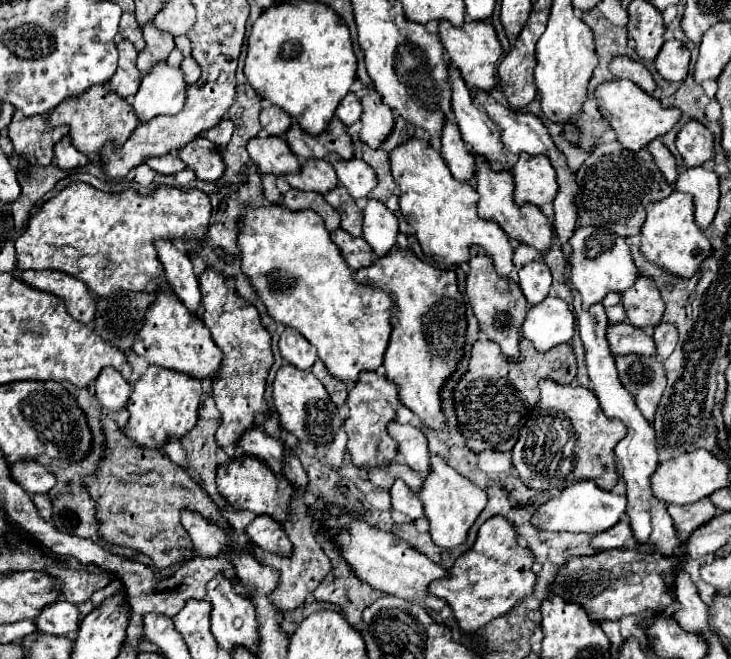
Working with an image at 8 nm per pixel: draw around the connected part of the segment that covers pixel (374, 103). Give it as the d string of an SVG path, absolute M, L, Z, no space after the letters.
M373 88L367 90L367 94L363 96L361 104L365 108L363 110L363 118L361 118L361 122L363 122L361 140L369 148L377 150L387 140L387 136L391 134L391 128L393 128L393 112L391 112L389 106L385 106L381 102L381 96Z

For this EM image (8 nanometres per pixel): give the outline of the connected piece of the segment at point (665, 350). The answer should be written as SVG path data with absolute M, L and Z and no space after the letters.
M661 322L661 324L655 328L653 338L655 338L655 344L657 344L657 358L663 360L663 358L667 358L667 356L675 350L675 346L677 346L677 338L679 338L677 326L675 326L675 324L669 324L669 322Z

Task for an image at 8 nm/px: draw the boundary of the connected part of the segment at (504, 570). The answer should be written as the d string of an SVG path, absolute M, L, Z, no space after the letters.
M493 516L481 526L475 546L457 558L451 576L433 582L429 592L449 602L463 632L477 632L533 594L537 582L537 574L531 570L533 564L535 556L527 546L521 546L513 522L503 516Z

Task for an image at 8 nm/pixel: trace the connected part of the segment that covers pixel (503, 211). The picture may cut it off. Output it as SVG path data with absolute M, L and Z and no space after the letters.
M477 162L477 192L479 192L479 216L485 220L493 220L499 228L513 240L519 240L539 254L545 254L551 248L553 240L553 226L541 214L537 206L517 206L513 200L513 176L511 174L489 174L489 166L485 162Z

